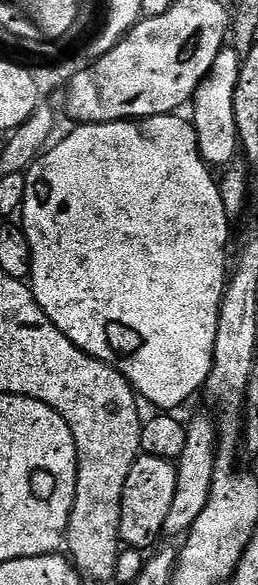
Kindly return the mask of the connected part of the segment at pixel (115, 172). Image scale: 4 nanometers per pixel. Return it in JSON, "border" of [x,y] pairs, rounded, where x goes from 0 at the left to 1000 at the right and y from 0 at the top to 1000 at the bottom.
{"border":[[[686,193],[609,195],[585,202],[496,209],[357,209],[306,214],[306,222],[279,224],[260,236],[229,234],[143,277],[116,282],[97,296],[101,326],[78,361],[78,385],[109,403],[116,419],[109,487],[140,520],[155,520],[186,547],[202,547],[202,554],[217,554],[217,561],[233,561],[233,568],[248,568],[248,574],[279,581],[279,588],[295,588],[295,595],[419,622],[434,631],[461,632],[504,651],[539,682],[570,680],[589,692],[612,694],[597,697],[628,704],[686,703],[686,694],[713,692],[764,667],[779,668],[795,662],[814,641],[837,595],[837,554],[853,540],[860,501],[876,497],[884,480],[876,419],[891,414],[899,383],[899,373],[876,366],[868,344],[857,342],[849,313],[814,299],[818,285],[767,258],[752,217],[717,200],[690,200]]]}

